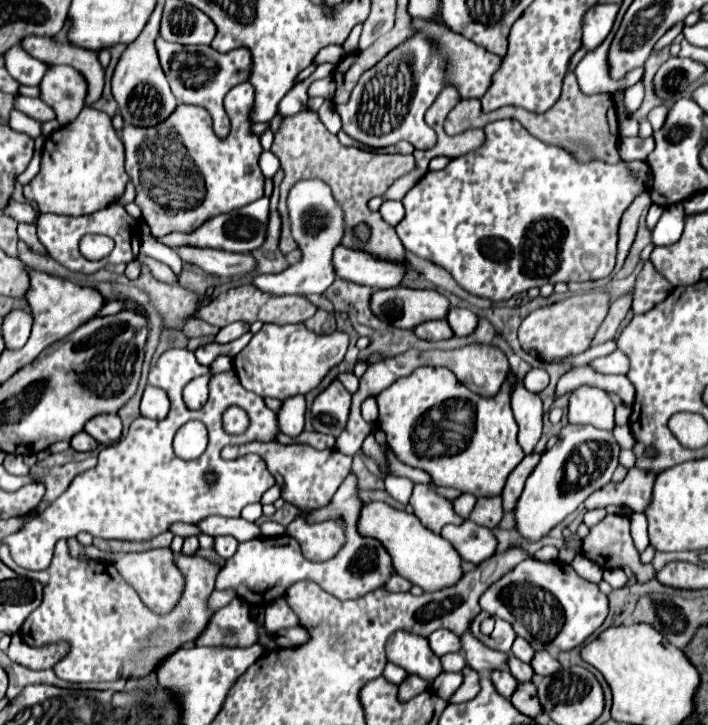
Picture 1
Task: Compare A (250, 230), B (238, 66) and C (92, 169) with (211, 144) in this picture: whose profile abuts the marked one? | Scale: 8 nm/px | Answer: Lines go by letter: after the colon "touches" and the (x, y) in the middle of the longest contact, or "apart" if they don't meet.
A: touches (209, 219)
B: touches (211, 116)
C: touches (124, 155)

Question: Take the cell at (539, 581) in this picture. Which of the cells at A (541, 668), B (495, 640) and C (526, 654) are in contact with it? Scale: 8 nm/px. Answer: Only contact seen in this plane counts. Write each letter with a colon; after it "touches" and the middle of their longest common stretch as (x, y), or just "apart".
A: touches (547, 651)
B: touches (509, 623)
C: touches (528, 642)

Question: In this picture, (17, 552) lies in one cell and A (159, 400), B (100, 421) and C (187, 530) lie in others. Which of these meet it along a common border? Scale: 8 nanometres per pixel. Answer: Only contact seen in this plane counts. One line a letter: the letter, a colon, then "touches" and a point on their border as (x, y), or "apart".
A: touches (168, 400)
B: touches (115, 443)
C: touches (183, 523)

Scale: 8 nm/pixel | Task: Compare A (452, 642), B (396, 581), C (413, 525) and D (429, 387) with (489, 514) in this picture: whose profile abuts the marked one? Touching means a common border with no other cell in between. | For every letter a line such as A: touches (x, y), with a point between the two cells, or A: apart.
A: apart
B: apart
C: apart
D: touches (488, 497)

